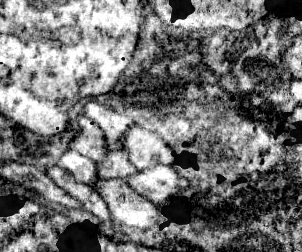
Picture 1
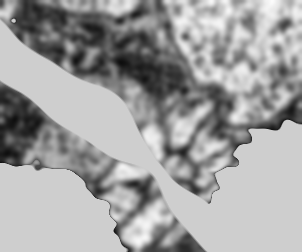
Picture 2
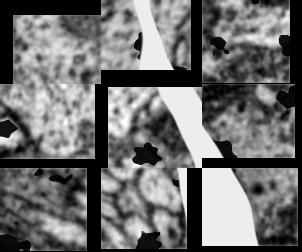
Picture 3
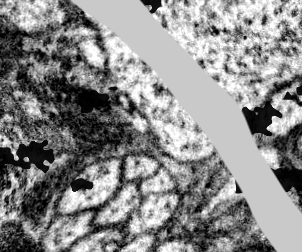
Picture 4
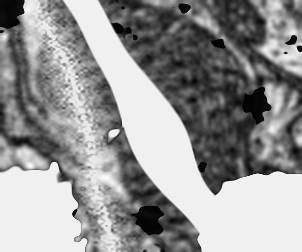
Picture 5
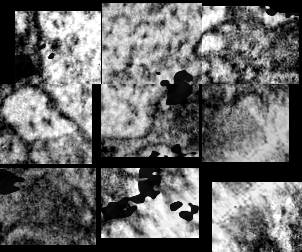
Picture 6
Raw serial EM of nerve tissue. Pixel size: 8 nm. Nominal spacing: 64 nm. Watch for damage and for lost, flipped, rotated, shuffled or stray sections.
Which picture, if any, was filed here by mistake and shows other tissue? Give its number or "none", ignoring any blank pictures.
5

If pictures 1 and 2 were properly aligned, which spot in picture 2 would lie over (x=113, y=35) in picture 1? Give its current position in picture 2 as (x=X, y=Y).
(x=200, y=19)

